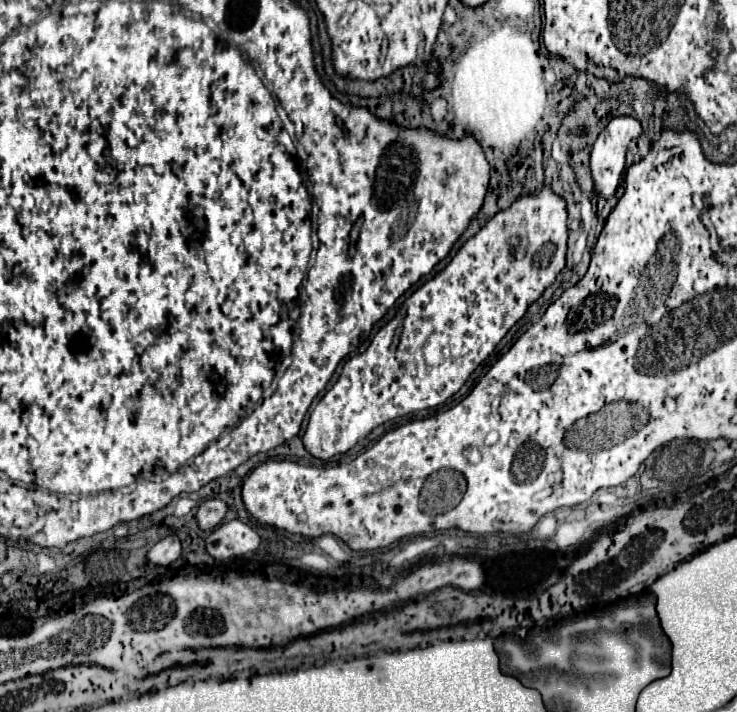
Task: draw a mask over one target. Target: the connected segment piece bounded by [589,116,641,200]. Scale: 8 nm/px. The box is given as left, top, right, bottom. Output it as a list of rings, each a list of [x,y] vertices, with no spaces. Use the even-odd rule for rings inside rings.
[[[631,116],[614,117],[599,134],[591,150],[591,176],[601,198],[611,200],[625,172],[625,154],[633,138],[641,134],[641,124]]]

